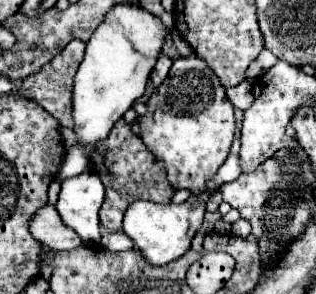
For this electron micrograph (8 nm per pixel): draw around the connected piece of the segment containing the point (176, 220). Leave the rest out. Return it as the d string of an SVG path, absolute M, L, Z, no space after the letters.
M230 155L226 159L226 163L222 165L222 169L216 173L216 179L208 183L208 191L204 191L200 195L192 195L188 201L184 201L180 205L134 201L124 215L124 233L136 243L136 247L142 251L144 259L148 259L152 265L168 265L170 261L176 261L190 249L192 237L202 227L206 203L212 197L212 193L216 189L220 189L220 185L236 181L238 177L240 177L240 159L238 159L238 155Z

